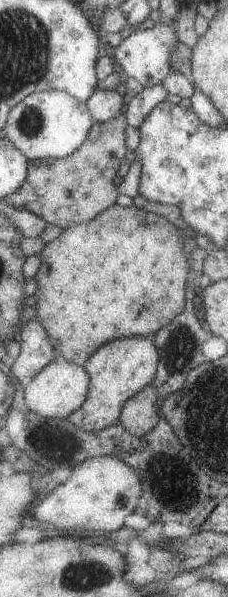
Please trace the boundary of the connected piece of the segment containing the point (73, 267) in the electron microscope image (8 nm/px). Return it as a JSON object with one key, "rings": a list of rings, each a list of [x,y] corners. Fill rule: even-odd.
{"rings":[[[115,204],[88,223],[68,226],[56,239],[49,241],[41,252],[41,265],[34,277],[37,282],[37,291],[35,292],[37,304],[35,304],[35,308],[37,310],[36,318],[48,330],[60,357],[76,365],[85,366],[86,362],[101,347],[108,343],[132,336],[151,336],[151,332],[157,333],[170,325],[185,310],[185,286],[187,286],[187,280],[189,280],[189,271],[195,265],[190,259],[190,254],[185,252],[185,242],[183,242],[183,239],[186,233],[187,230],[177,228],[165,216],[141,210],[134,205],[124,207]]]}

